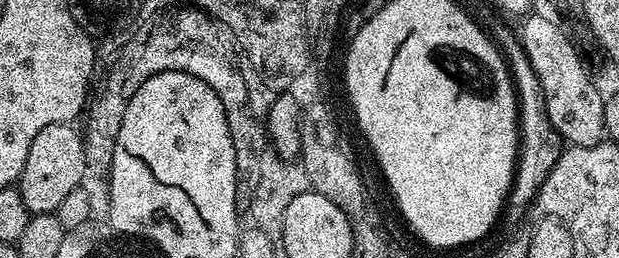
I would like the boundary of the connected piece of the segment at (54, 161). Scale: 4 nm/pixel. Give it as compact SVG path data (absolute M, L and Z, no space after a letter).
M65 122L52 124L41 130L36 140L32 140L32 148L28 148L28 160L24 160L22 177L16 186L22 191L22 199L31 215L57 212L64 196L82 185L82 177L87 169L85 141L83 135L77 134L74 128Z

